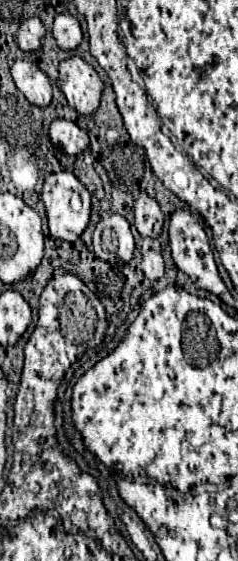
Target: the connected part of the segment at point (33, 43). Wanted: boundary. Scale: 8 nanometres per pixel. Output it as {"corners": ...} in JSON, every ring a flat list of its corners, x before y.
{"corners":[[29,17,21,23,19,33,17,33,17,45,23,51,37,51,43,43,45,37,45,27,39,17]]}

